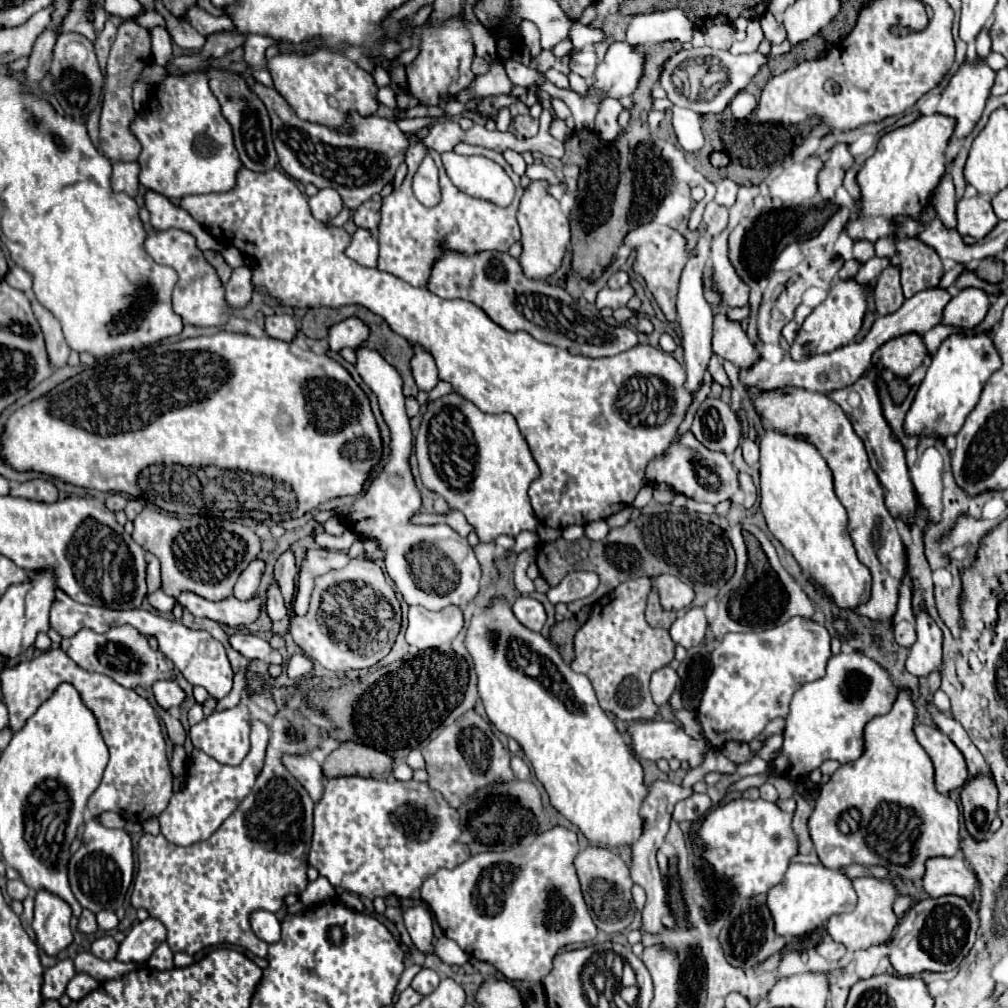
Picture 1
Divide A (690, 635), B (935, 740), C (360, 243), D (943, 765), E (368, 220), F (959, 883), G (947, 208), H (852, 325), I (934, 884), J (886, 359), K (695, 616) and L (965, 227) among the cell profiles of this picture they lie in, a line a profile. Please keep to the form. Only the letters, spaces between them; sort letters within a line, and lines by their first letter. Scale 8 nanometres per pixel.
A K
B D
C
E
F I
G
H
J
L

